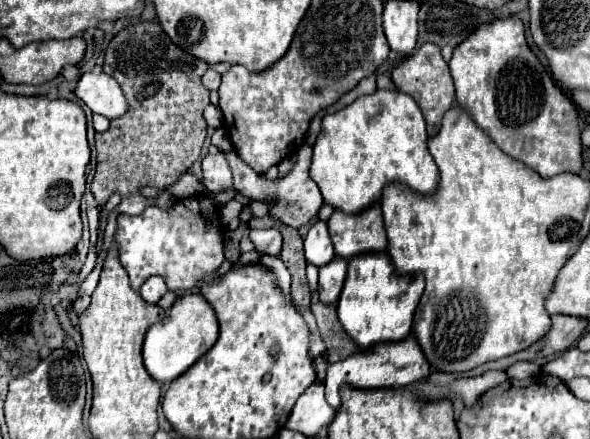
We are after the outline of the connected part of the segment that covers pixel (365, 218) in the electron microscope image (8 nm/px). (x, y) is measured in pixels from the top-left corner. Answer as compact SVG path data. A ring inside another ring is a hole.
M379 202L361 214L345 214L341 210L335 210L327 224L335 254L345 260L357 254L383 252L387 246Z

